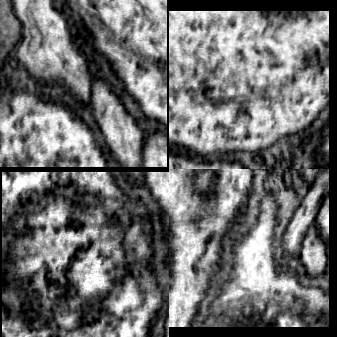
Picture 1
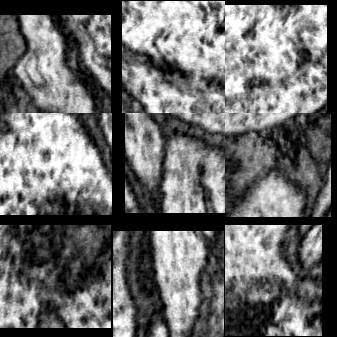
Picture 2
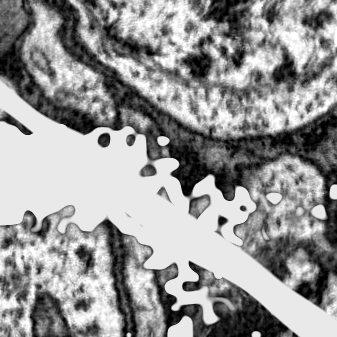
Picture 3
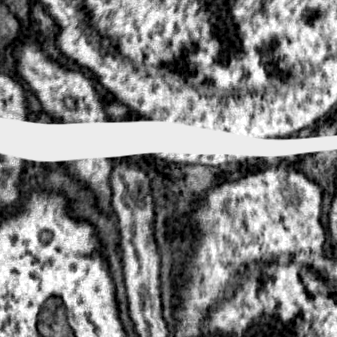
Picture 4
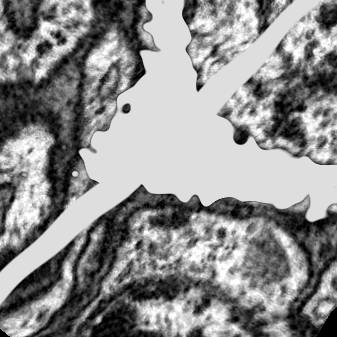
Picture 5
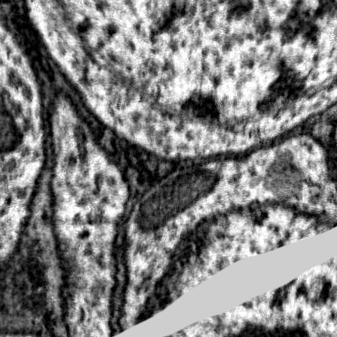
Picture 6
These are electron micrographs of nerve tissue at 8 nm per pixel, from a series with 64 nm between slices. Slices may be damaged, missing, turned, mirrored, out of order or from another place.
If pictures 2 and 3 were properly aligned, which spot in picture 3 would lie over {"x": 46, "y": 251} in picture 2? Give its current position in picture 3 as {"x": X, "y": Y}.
{"x": 43, "y": 269}

